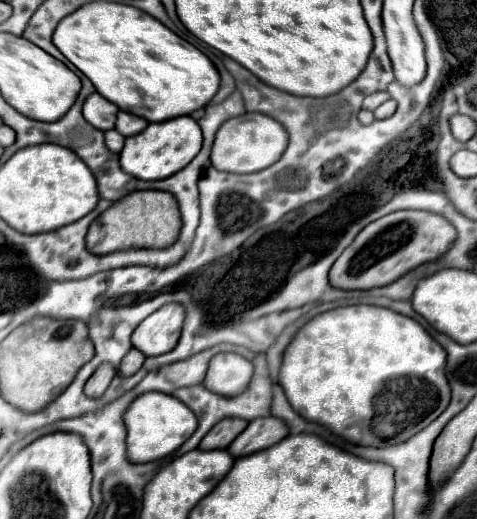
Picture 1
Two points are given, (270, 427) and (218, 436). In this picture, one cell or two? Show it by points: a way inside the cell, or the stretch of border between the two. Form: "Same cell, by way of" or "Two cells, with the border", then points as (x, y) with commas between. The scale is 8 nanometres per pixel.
Two cells, with the border (228, 449), (230, 447), (230, 444), (233, 444), (234, 440), (242, 432), (244, 432), (244, 430), (248, 427), (249, 423)

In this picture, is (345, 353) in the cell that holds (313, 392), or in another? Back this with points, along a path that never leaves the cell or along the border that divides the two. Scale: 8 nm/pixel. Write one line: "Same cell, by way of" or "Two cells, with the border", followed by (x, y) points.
Same cell, by way of (337, 377)

